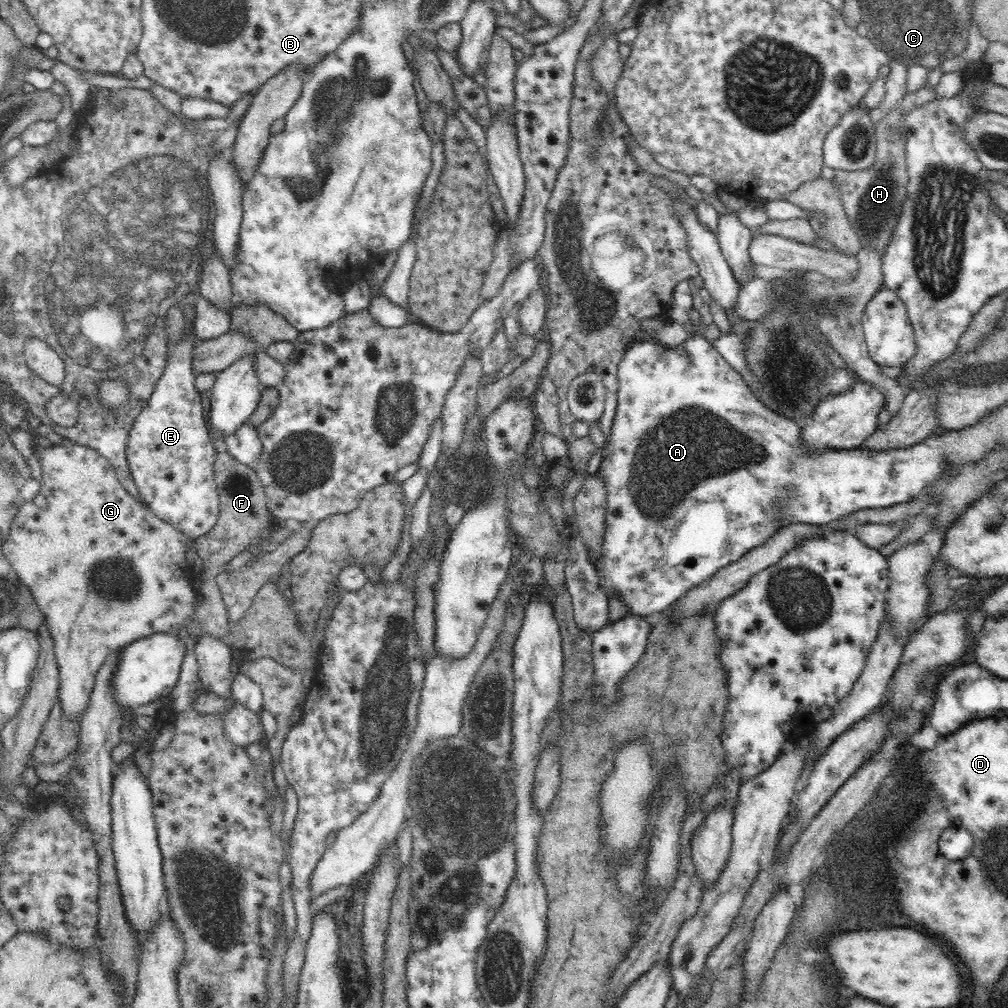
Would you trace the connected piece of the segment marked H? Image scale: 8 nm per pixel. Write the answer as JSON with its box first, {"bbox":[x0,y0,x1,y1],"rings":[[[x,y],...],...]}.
{"bbox":[831,83,935,257],"rings":[[[926,83],[917,91],[906,93],[897,109],[888,112],[877,122],[875,126],[877,149],[871,167],[855,171],[834,169],[831,181],[839,186],[840,200],[843,202],[844,212],[848,215],[851,227],[856,231],[861,246],[875,248],[880,257],[885,254],[886,244],[892,238],[894,226],[900,220],[900,212],[902,212],[902,206],[906,200],[908,173],[906,170],[906,145],[904,144],[904,131],[902,131],[904,114],[916,106],[924,106],[927,102],[934,100],[935,96],[935,87],[932,89]]]}

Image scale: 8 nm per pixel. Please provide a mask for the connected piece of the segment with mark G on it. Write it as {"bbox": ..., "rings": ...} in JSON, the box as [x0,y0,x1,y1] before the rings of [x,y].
{"bbox":[1,443,197,722],"rings":[[[64,443],[61,445],[42,444],[38,449],[38,459],[42,468],[42,480],[39,493],[31,501],[25,501],[16,512],[8,540],[4,540],[1,547],[2,553],[14,567],[19,579],[31,590],[33,597],[36,599],[40,610],[43,612],[45,623],[54,641],[54,652],[59,668],[59,687],[58,696],[63,708],[64,716],[69,720],[79,722],[82,714],[88,708],[90,694],[94,690],[94,680],[98,674],[98,668],[104,664],[106,656],[110,652],[132,644],[135,639],[150,636],[158,632],[178,633],[182,626],[190,622],[194,614],[197,590],[192,589],[193,572],[191,565],[186,561],[186,551],[190,547],[191,540],[172,527],[171,524],[164,522],[154,516],[148,505],[144,505],[140,499],[132,497],[130,493],[122,486],[117,477],[114,467],[98,451],[76,444]]]}

